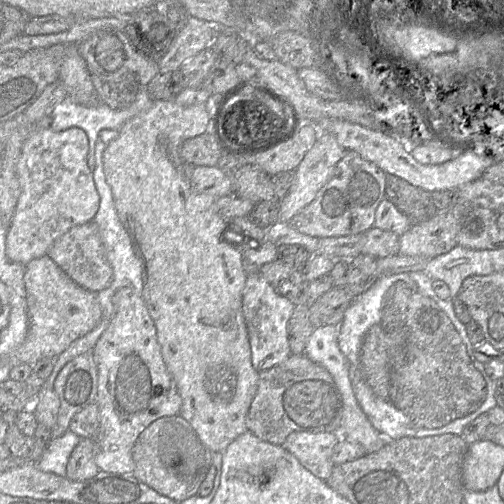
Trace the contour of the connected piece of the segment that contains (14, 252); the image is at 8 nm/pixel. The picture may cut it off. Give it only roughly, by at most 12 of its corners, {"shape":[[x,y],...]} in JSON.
{"shape":[[49,127],[17,162],[6,256],[26,266],[99,208],[86,133]]}

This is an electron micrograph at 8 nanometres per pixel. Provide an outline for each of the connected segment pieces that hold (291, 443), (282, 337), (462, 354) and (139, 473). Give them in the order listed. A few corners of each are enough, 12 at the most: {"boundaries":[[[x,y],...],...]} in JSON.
{"boundaries":[[[295,431],[282,446],[326,482],[339,431]],[[259,273],[247,275],[242,310],[259,373],[292,354],[295,305]],[[397,281],[381,325],[389,400],[415,427],[482,405],[486,383],[435,301]],[[182,416],[152,422],[133,476],[179,503],[197,495],[211,453]]]}

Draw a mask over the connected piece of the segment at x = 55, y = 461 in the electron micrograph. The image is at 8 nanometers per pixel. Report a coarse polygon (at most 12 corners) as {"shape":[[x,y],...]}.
{"shape":[[69,429],[35,459],[44,471],[66,476],[70,455],[82,438]]}

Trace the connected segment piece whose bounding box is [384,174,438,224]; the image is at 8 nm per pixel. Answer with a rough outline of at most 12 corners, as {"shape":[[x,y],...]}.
{"shape":[[386,174],[384,198],[412,224],[438,212],[431,192]]}

